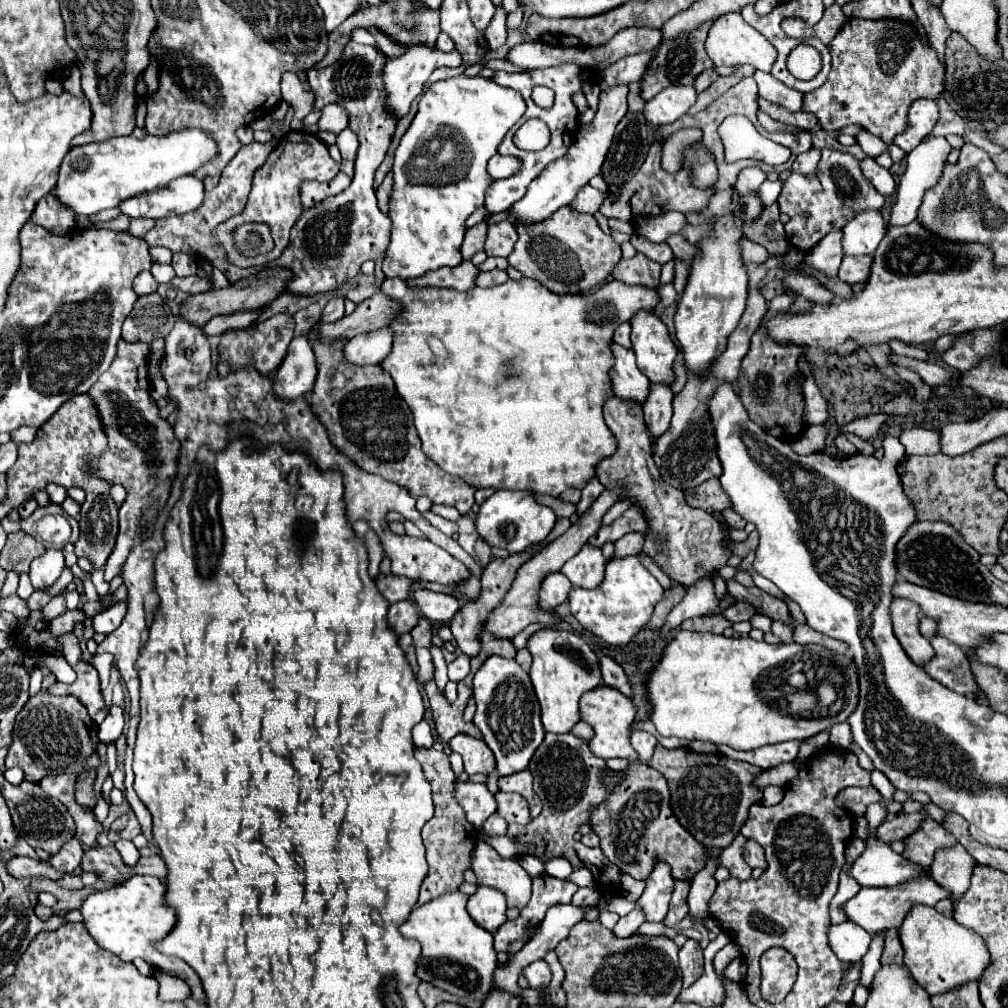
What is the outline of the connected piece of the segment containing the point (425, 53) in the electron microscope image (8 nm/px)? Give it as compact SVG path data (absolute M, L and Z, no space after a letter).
M424 43L412 45L404 57L396 57L396 59L388 59L386 61L386 69L384 69L384 85L386 85L386 93L390 99L390 109L394 109L394 113L398 113L398 117L406 115L410 109L410 103L414 101L414 97L418 97L424 91L424 83L430 77L430 73L436 67L458 67L458 53L442 53L436 51Z

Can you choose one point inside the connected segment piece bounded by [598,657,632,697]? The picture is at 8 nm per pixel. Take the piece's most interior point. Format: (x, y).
(612, 675)

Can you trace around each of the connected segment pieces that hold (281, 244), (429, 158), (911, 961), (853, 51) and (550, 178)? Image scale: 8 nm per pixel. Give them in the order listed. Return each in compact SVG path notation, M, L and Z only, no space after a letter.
M290 131L286 133L276 147L272 149L272 153L268 155L266 163L262 167L256 169L254 177L252 177L252 191L248 195L248 203L244 207L244 211L240 215L236 215L234 219L224 221L224 227L236 227L240 223L246 221L262 221L262 223L270 223L272 229L272 237L274 237L274 249L272 253L268 253L266 257L240 257L236 253L236 249L232 247L232 243L220 241L220 247L226 249L228 261L236 267L270 267L286 249L288 245L288 237L290 237L290 229L294 225L294 221L300 217L302 213L302 201L300 201L300 185L304 181L328 182L332 177L336 177L336 173L340 171L340 165L330 157L326 143L322 143L318 139L318 135L310 135L306 131Z
M480 75L450 77L432 83L420 95L418 113L400 139L392 167L394 189L388 211L388 217L392 219L392 235L382 267L386 277L400 277L408 281L440 267L456 267L462 261L460 245L466 231L464 223L476 207L484 205L486 187L492 181L492 177L486 173L486 165L496 153L496 147L506 131L524 115L524 111L526 103L520 91L510 91L508 87L496 85L494 81Z
M912 905L898 927L898 935L904 947L904 963L928 995L946 993L970 979L980 979L986 965L990 965L990 953L978 933L958 925L952 917L942 917L928 905Z
M848 19L846 25L838 31L838 37L834 37L828 45L832 55L832 71L826 79L826 83L810 93L804 95L804 111L810 111L818 117L822 129L840 129L846 125L862 125L872 135L880 137L886 143L892 143L894 135L902 133L906 125L906 113L914 99L928 97L936 99L942 91L942 71L944 65L938 59L938 53L930 47L930 43L924 43L918 35L918 29L914 29L906 21L896 19Z
M614 85L610 89L600 91L600 103L598 103L596 117L592 119L592 123L580 127L578 137L574 139L574 145L570 145L566 157L554 161L554 165L548 165L530 183L526 195L520 201L516 201L514 205L510 205L508 215L514 219L512 221L514 225L526 225L528 227L528 225L534 225L534 223L540 223L540 221L548 219L554 211L558 211L564 205L568 205L576 197L576 193L578 193L578 189L582 185L586 185L594 175L600 173L600 167L602 167L602 161L604 161L604 157L608 153L614 129L616 129L618 121L628 111L626 95L628 95L628 85Z

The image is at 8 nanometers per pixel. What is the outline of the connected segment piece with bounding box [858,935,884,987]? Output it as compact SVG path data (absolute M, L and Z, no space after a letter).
M876 935L870 943L870 949L868 953L862 957L862 969L860 969L860 981L858 985L864 985L864 987L870 987L872 981L874 981L874 975L876 971L880 969L880 955L882 955L882 945L884 945L884 939L880 935Z

